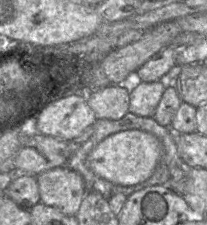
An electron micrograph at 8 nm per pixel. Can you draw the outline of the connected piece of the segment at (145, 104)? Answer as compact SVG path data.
M173 77L156 82L133 80L124 85L129 90L129 112L138 116L153 117L160 99L168 85L173 83Z

